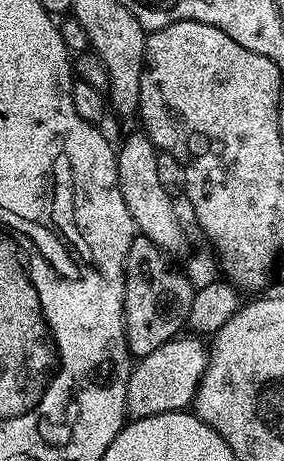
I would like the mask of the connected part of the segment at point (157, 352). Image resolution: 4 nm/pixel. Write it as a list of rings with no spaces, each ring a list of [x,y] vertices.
[[[191,333],[165,341],[161,349],[153,349],[153,353],[142,356],[132,366],[125,393],[128,416],[132,420],[144,419],[190,408],[195,402],[195,394],[207,368],[208,358],[208,344]]]

